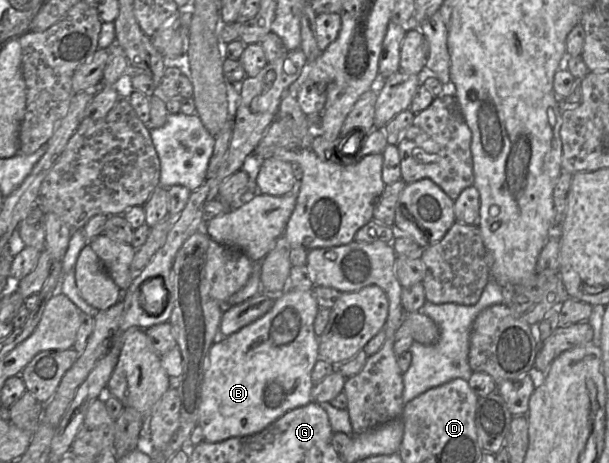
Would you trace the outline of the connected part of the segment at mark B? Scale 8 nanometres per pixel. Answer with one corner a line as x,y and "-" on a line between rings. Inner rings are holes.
286,289
262,317
213,343
205,360
198,418
205,441
215,443
259,433
288,411
313,401
312,371
319,359
319,338
314,332
318,310
313,290

